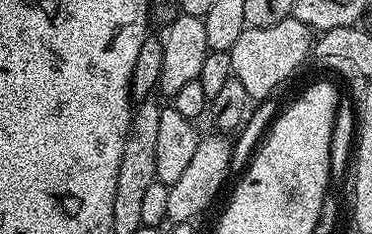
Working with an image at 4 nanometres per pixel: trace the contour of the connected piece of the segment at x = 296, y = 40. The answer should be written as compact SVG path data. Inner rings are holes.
M288 17L271 27L259 27L250 29L246 27L243 35L235 39L232 49L229 50L229 58L233 64L233 77L243 88L247 95L253 97L254 102L261 103L264 97L269 97L311 53L311 30L302 23L298 17Z

